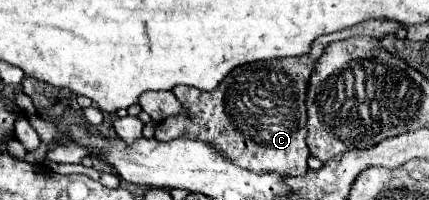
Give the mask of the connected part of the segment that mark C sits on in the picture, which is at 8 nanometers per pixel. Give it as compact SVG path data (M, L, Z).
M364 21L362 25L338 31L332 35L318 37L310 53L300 57L256 61L232 69L214 91L198 91L194 87L178 85L174 95L188 109L188 115L178 115L162 121L156 127L158 141L172 139L196 139L212 145L220 155L228 157L234 165L254 173L282 173L282 175L304 175L308 171L306 159L310 157L306 145L306 87L316 59L322 55L328 43L350 39L358 35L370 35L382 39L384 35L396 33L398 23L392 21Z

